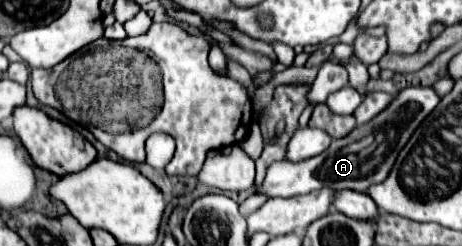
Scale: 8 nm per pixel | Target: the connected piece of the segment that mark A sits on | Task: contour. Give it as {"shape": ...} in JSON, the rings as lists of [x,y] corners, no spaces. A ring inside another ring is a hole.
{"shape":[[[405,88],[401,90],[395,100],[389,104],[387,110],[383,110],[379,116],[375,116],[369,124],[357,126],[351,134],[347,134],[341,140],[333,140],[331,146],[321,152],[319,156],[313,156],[309,160],[301,162],[275,162],[267,170],[267,178],[259,192],[265,192],[267,196],[275,198],[289,198],[305,192],[313,192],[317,188],[331,188],[331,190],[355,190],[365,192],[371,184],[379,184],[389,174],[391,166],[395,164],[397,152],[407,144],[409,136],[415,132],[415,128],[433,112],[433,108],[441,102],[441,96],[433,88]]]}

